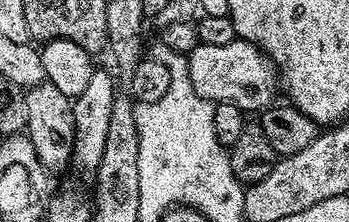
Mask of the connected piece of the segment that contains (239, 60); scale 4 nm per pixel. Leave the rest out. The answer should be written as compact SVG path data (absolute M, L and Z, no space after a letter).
M235 37L229 44L200 44L186 55L193 88L210 102L237 104L245 112L262 112L276 101L277 71L271 60L253 43Z

